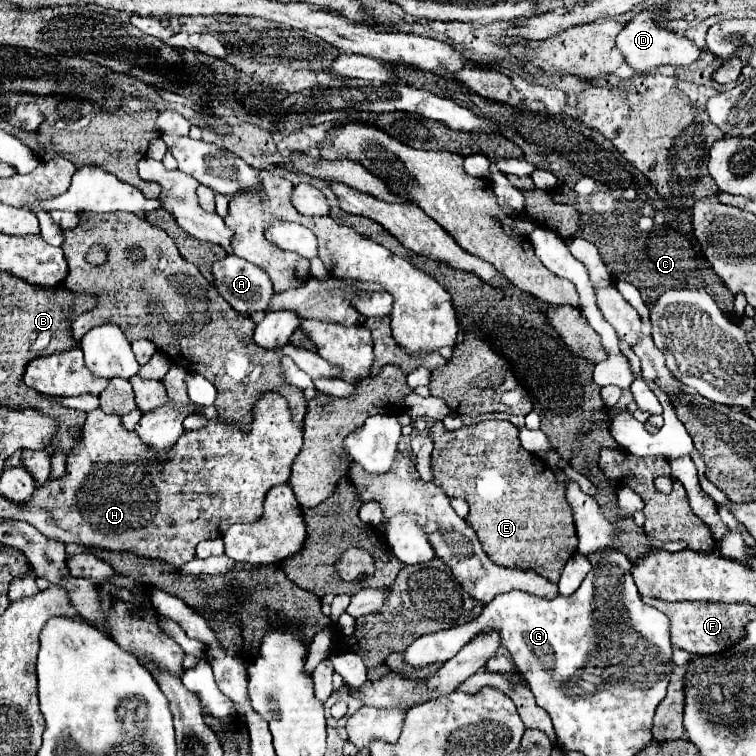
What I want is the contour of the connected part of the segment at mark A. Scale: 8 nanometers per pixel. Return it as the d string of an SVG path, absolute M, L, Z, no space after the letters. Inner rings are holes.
M234 254L218 260L218 264L212 264L212 274L214 274L214 286L220 292L220 296L242 316L250 316L252 312L268 312L270 298L276 294L272 288L270 276L256 264L238 258Z

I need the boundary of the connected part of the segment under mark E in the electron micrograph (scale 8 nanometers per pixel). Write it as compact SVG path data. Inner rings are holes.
M486 420L462 426L454 432L446 430L442 422L434 422L428 430L434 442L432 474L434 484L444 488L450 498L462 498L470 506L466 522L476 530L484 552L500 566L530 568L550 582L558 582L564 564L574 556L572 552L572 508L566 502L564 486L556 482L554 472L538 456L526 452L518 440L518 428L508 420Z

